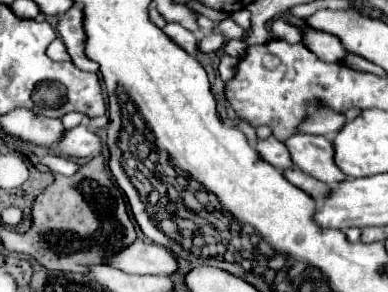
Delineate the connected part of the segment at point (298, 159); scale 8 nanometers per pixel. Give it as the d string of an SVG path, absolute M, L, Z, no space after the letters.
M296 133L286 141L286 147L292 155L296 167L318 181L328 185L340 183L340 179L348 179L334 163L332 141L322 135L306 135Z

